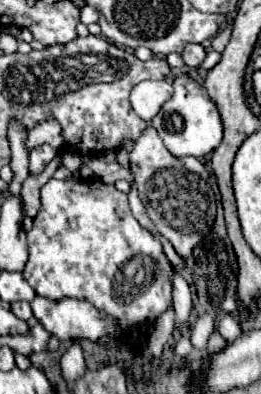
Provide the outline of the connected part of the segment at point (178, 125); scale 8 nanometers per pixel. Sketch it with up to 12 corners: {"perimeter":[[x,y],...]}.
{"perimeter":[[186,74],[150,120],[176,158],[202,158],[222,140],[206,90]]}

